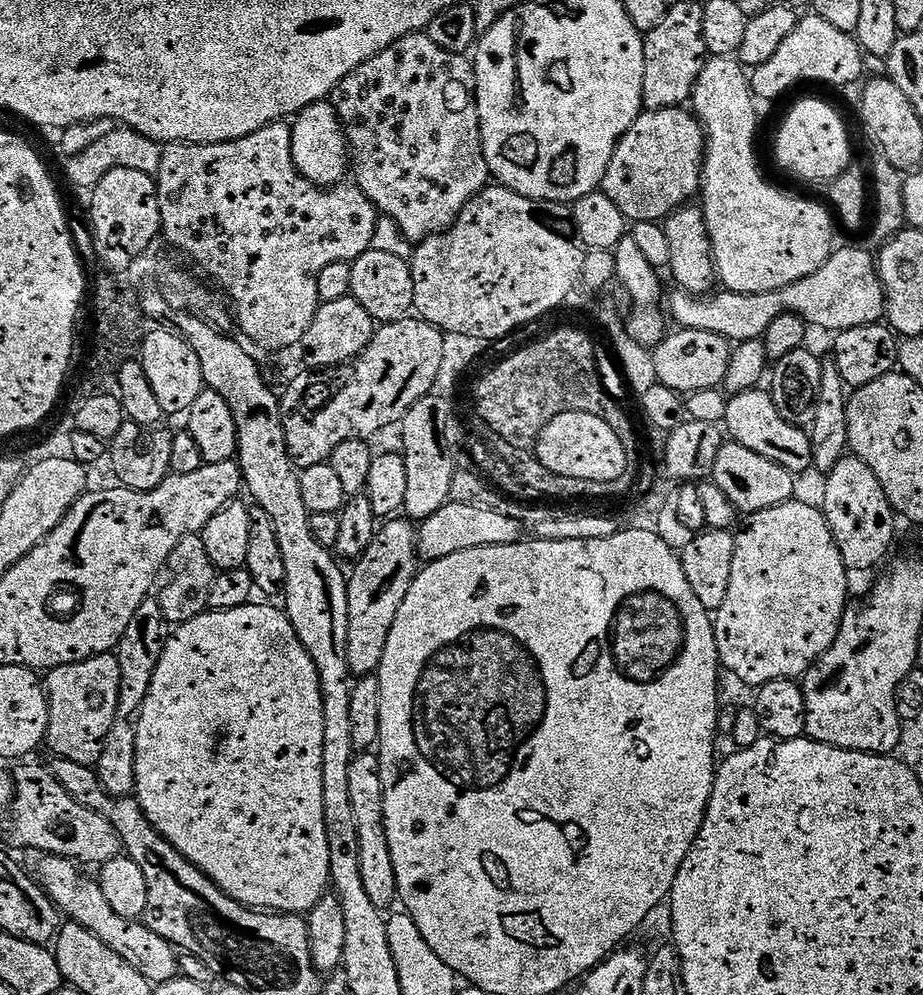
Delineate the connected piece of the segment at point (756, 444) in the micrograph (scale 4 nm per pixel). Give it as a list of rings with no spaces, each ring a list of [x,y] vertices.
[[[767,391],[735,393],[728,400],[723,423],[728,424],[727,435],[735,443],[746,446],[746,450],[754,450],[754,454],[762,454],[762,458],[770,458],[770,462],[778,462],[778,466],[782,466],[787,472],[799,474],[812,468],[811,435],[803,427],[792,425],[786,418],[782,418]]]

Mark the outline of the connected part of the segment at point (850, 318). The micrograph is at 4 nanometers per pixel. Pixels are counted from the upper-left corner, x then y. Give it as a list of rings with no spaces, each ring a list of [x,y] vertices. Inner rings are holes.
[[[864,246],[859,248],[840,248],[833,251],[832,256],[814,274],[794,282],[790,286],[782,286],[778,290],[770,290],[762,294],[742,294],[741,292],[729,292],[727,290],[716,290],[711,294],[694,296],[691,292],[676,290],[676,293],[666,300],[666,308],[677,320],[680,328],[690,330],[706,330],[710,334],[725,336],[733,345],[751,340],[759,340],[764,337],[770,322],[782,314],[789,312],[804,319],[805,325],[816,328],[825,328],[829,334],[845,332],[858,326],[875,324],[884,316],[884,288],[880,285],[880,273],[877,261],[873,253]]]

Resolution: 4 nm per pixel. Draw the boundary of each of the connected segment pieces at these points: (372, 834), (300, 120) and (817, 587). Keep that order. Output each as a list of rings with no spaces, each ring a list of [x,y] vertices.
[[[375,751],[353,755],[350,766],[350,806],[354,806],[354,822],[358,826],[358,846],[362,858],[362,883],[366,885],[366,895],[374,906],[381,910],[398,900],[394,862],[390,858],[390,846],[384,825],[384,787],[380,777],[380,758]]]
[[[319,100],[303,108],[290,124],[292,130],[292,157],[294,166],[306,179],[319,188],[328,190],[339,185],[350,168],[350,149],[344,134],[344,125],[336,113],[336,105]]]
[[[793,498],[787,504],[779,504],[770,510],[751,513],[748,525],[741,532],[735,533],[736,545],[734,546],[734,566],[730,566],[730,590],[726,590],[726,602],[714,614],[714,627],[716,629],[716,645],[720,655],[721,665],[728,668],[744,684],[759,686],[771,680],[796,680],[803,677],[804,673],[819,660],[820,655],[838,638],[840,624],[844,620],[844,613],[849,607],[848,601],[848,576],[850,570],[844,565],[842,554],[832,537],[830,526],[826,522],[823,511],[819,507],[811,508],[808,504],[799,504],[799,499]]]

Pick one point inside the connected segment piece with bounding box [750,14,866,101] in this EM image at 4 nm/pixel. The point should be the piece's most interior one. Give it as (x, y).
(815, 50)

